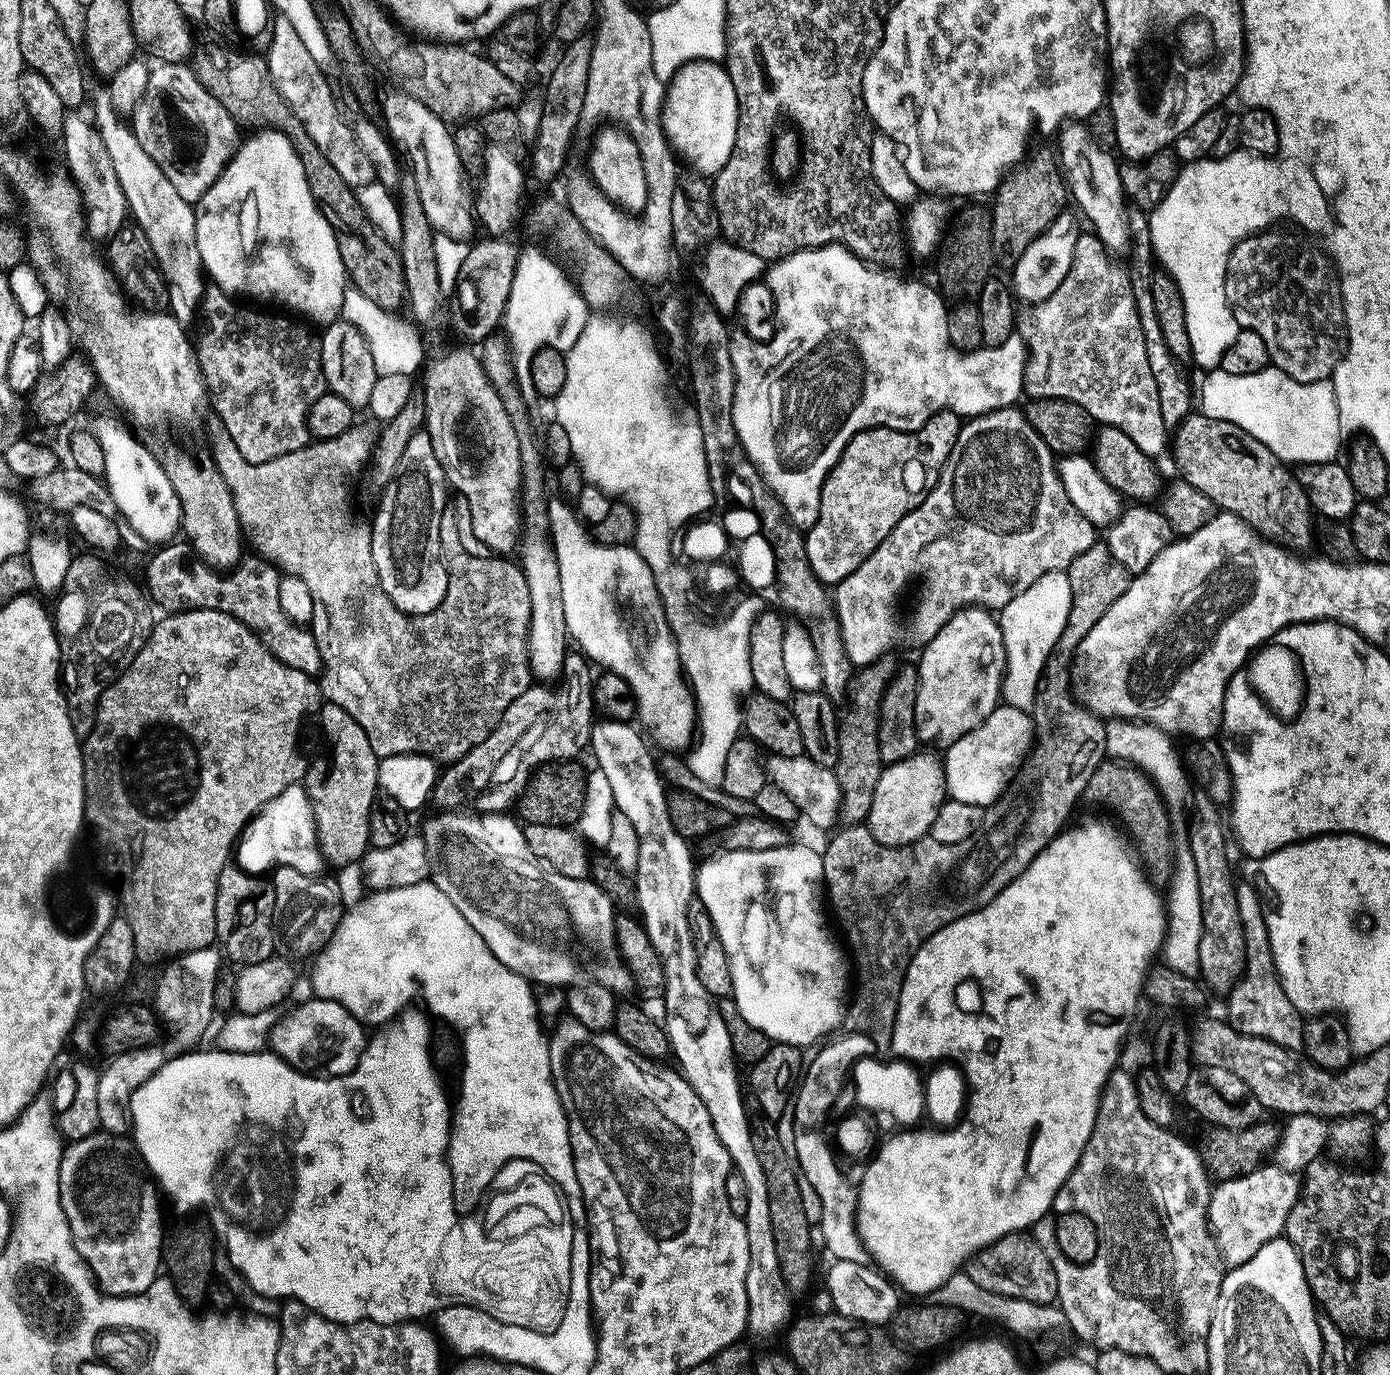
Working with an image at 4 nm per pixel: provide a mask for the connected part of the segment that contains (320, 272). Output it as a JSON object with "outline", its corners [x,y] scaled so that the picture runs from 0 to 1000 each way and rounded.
{"outline":[[[192,95],[185,95],[178,103],[170,108],[170,113],[164,117],[158,129],[147,141],[143,146],[140,148],[141,157],[141,175],[142,176],[142,185],[145,193],[153,204],[158,209],[162,209],[164,212],[171,212],[173,215],[188,215],[190,218],[199,218],[201,221],[205,221],[207,224],[211,224],[213,227],[217,227],[219,230],[222,230],[226,235],[229,237],[235,237],[245,232],[247,225],[247,217],[249,210],[249,201],[246,188],[243,185],[243,176],[240,176],[240,167],[237,167],[237,161],[232,159],[223,138],[220,135],[220,127],[217,127],[217,118],[214,112],[209,106],[209,103],[201,96],[194,96]]]}

